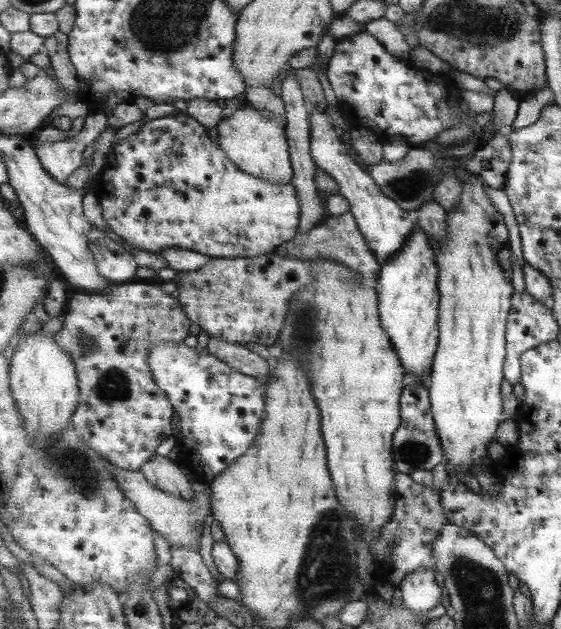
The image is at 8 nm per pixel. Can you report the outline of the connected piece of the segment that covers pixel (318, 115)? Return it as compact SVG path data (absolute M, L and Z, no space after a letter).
M314 109L311 112L310 120L311 153L315 163L337 180L340 185L340 193L351 202L351 211L356 217L361 233L365 234L367 238L368 246L377 254L381 263L385 263L406 244L407 238L417 227L414 214L387 197L369 171L363 170L361 165L357 165L357 161L349 155L347 145L343 143L341 131L333 126L325 111Z

